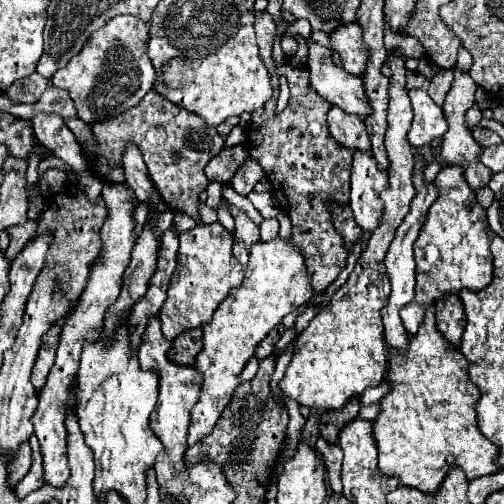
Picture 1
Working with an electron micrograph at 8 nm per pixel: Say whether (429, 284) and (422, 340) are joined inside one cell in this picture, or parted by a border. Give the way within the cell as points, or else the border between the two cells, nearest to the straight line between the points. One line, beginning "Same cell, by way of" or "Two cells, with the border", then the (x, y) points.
Two cells, with the border (408, 335), (417, 333), (423, 322), (425, 311), (435, 303), (437, 329), (441, 330), (441, 333), (445, 335), (449, 343), (458, 347)

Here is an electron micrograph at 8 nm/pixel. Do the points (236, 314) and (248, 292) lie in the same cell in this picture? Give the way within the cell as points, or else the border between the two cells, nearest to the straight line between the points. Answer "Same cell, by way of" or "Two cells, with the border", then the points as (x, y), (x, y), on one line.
Same cell, by way of (244, 303)

